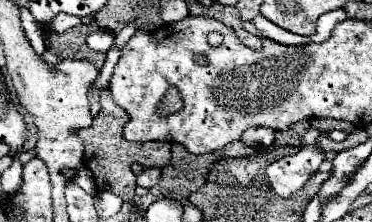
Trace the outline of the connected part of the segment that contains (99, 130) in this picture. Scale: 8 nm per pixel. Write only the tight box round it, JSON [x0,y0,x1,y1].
[76,89,170,202]

